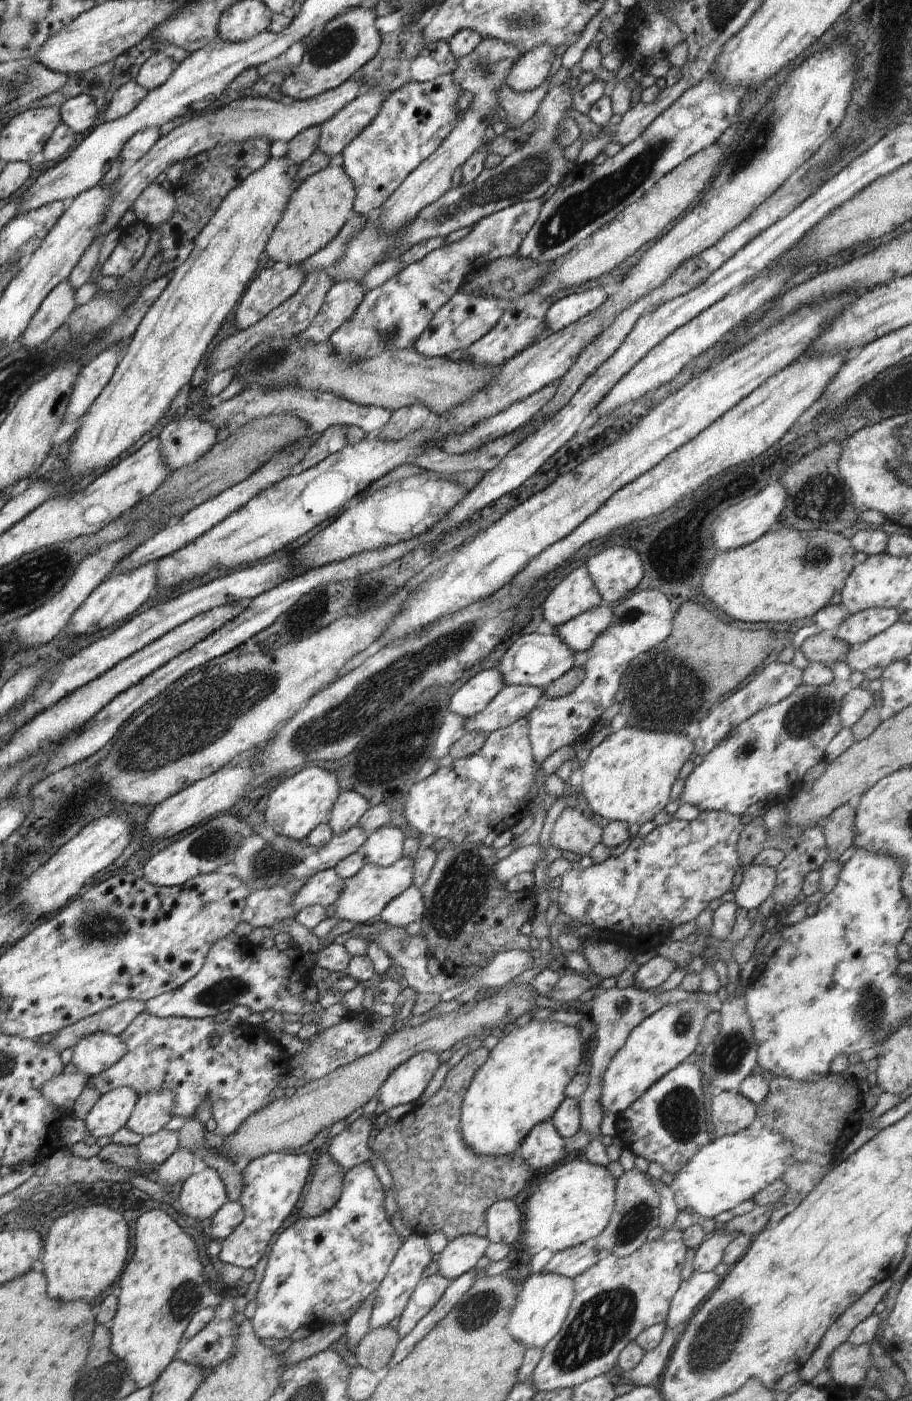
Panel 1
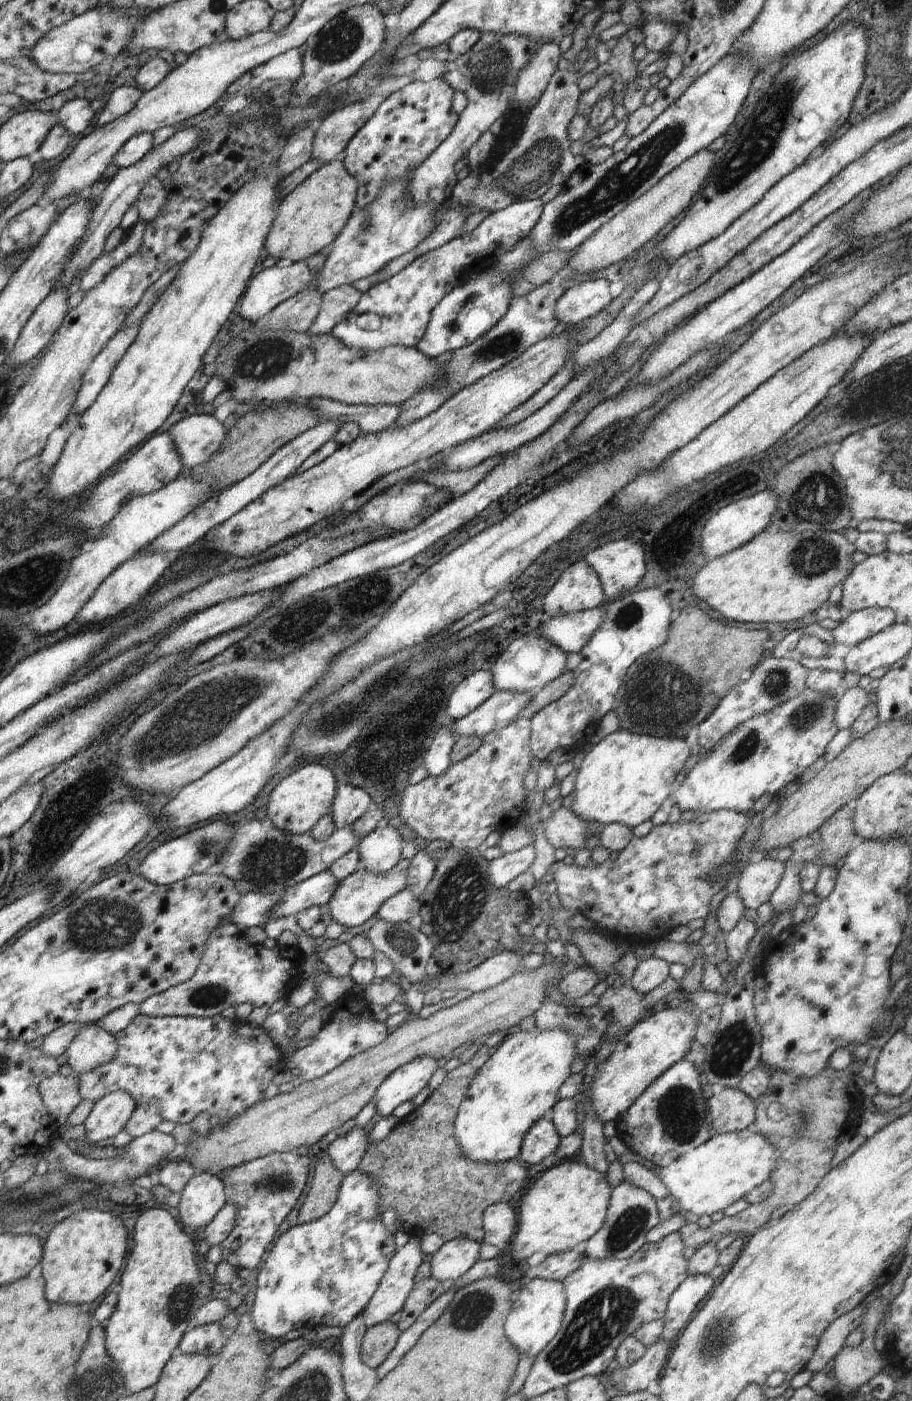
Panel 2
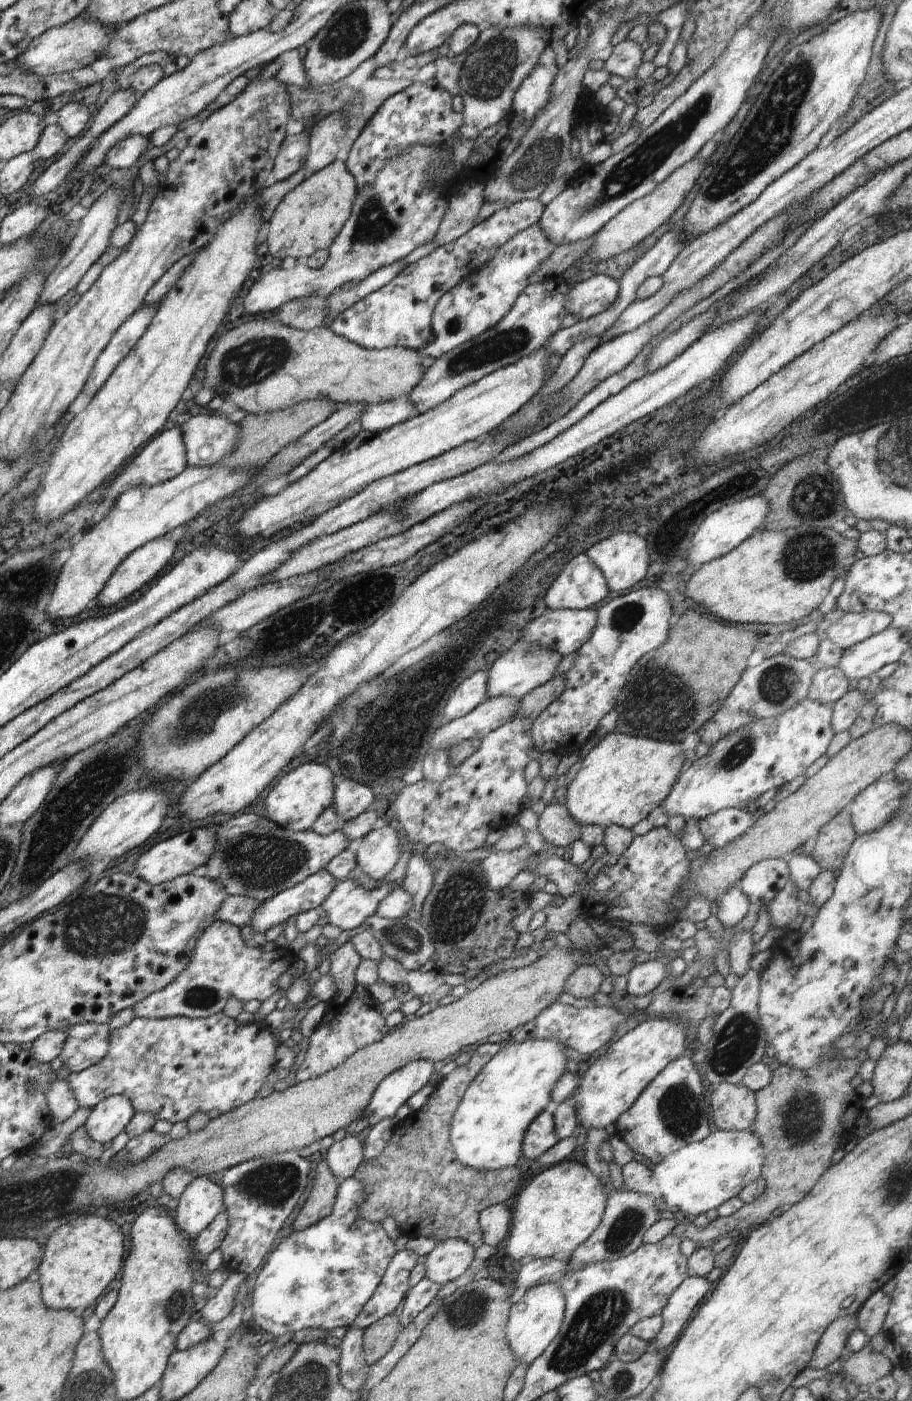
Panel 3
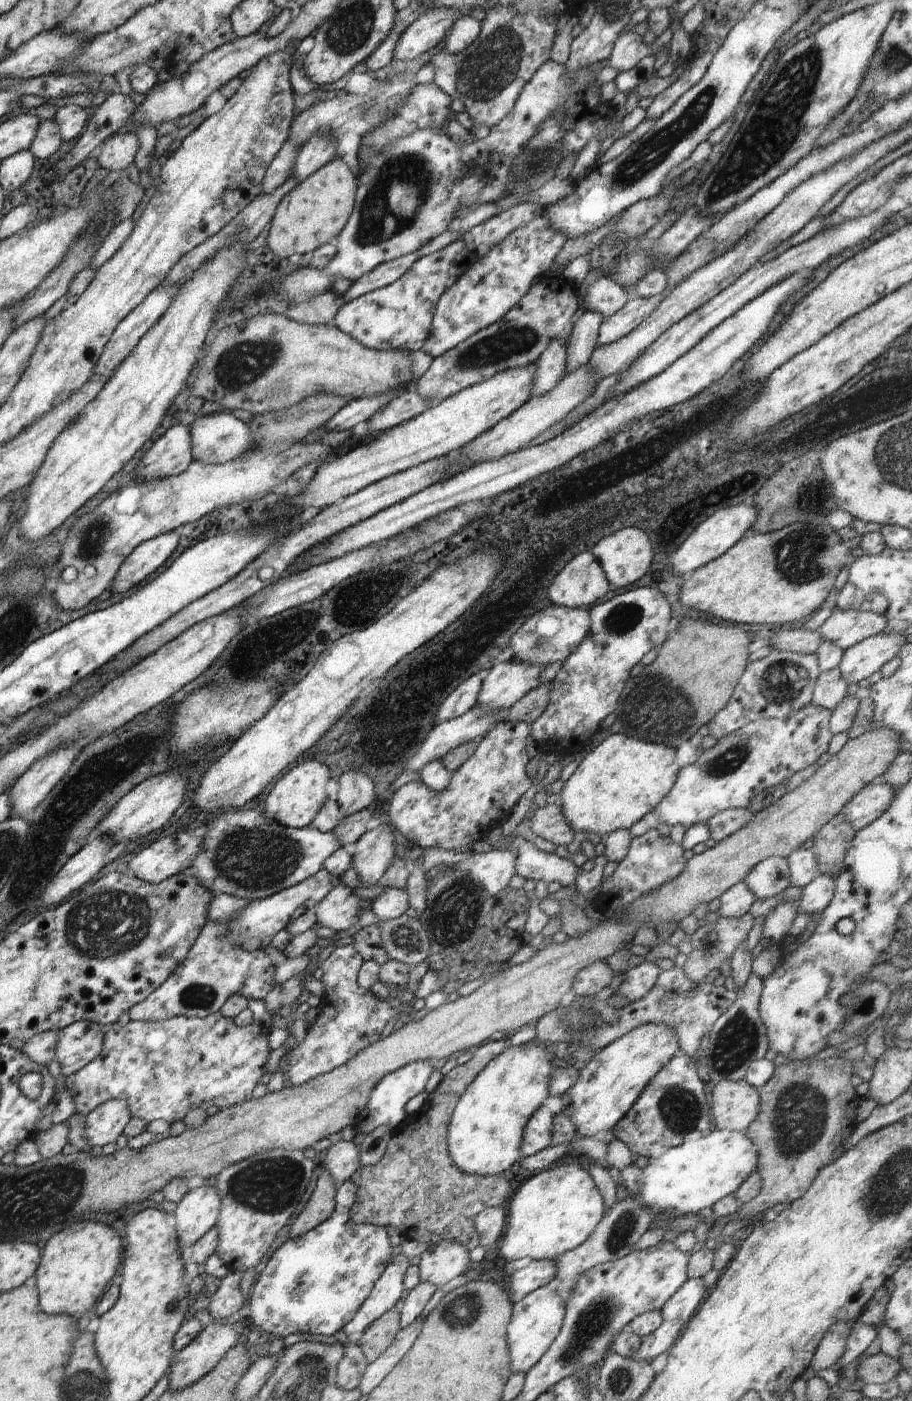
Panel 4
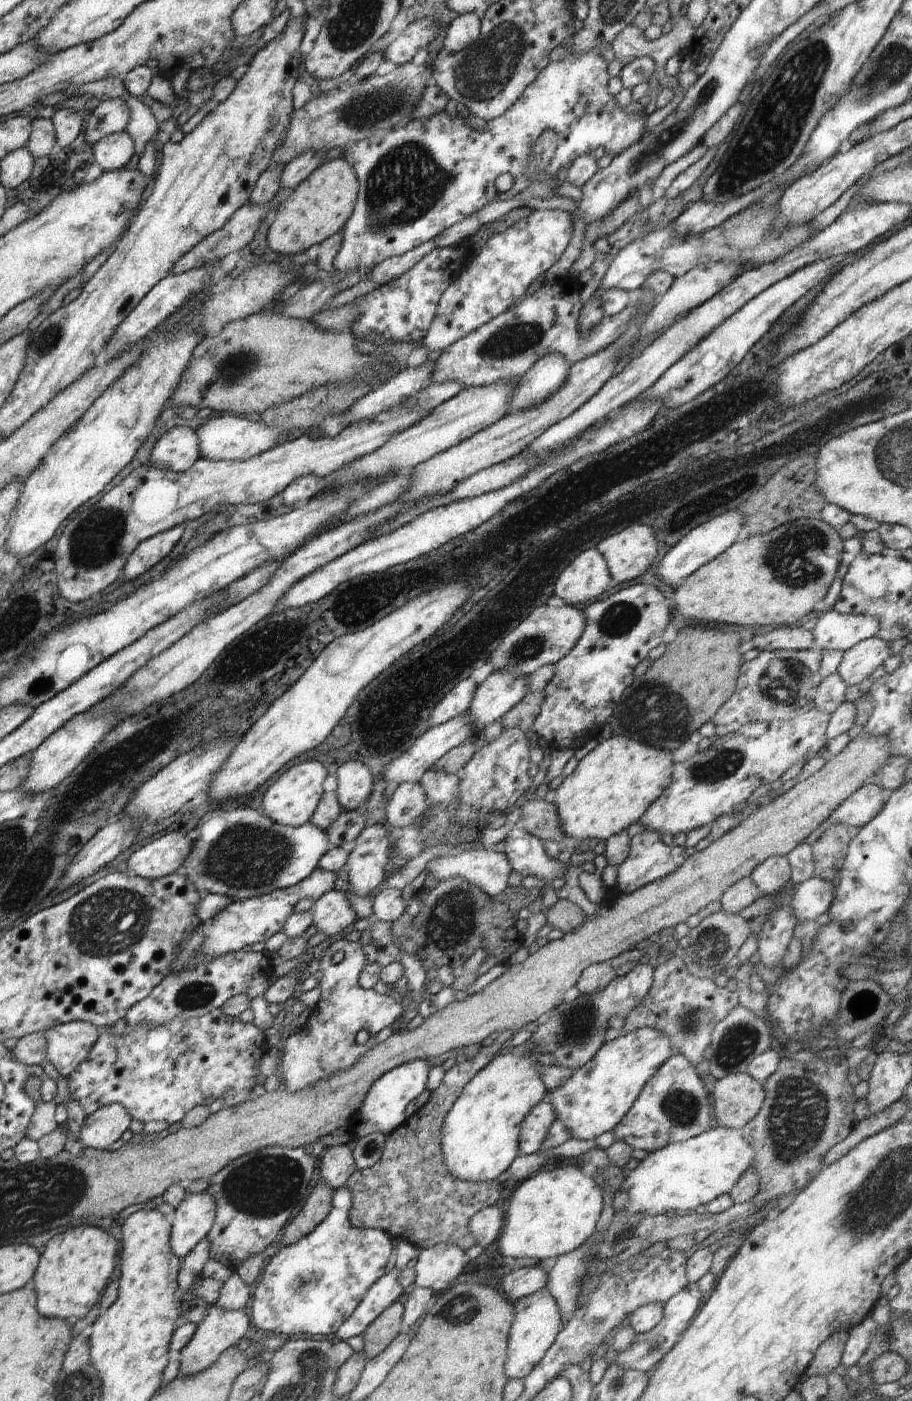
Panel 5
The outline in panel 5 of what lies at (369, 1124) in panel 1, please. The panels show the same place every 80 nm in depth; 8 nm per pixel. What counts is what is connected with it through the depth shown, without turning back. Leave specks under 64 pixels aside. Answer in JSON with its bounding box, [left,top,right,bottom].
[318,1144,358,1190]

